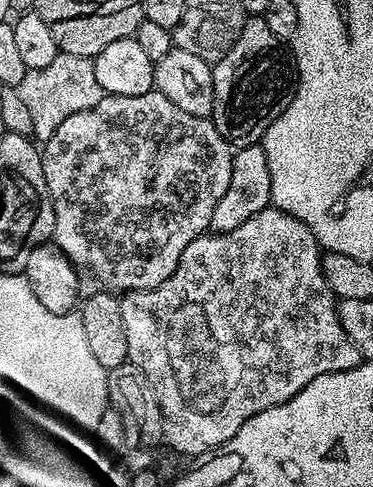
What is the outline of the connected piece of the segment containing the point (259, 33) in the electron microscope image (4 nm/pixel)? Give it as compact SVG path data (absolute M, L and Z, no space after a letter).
M264 17L246 18L243 33L227 49L218 63L212 64L213 102L212 121L215 129L234 148L260 143L271 121L291 105L297 92L297 72L290 52L283 48L282 40L271 33Z

